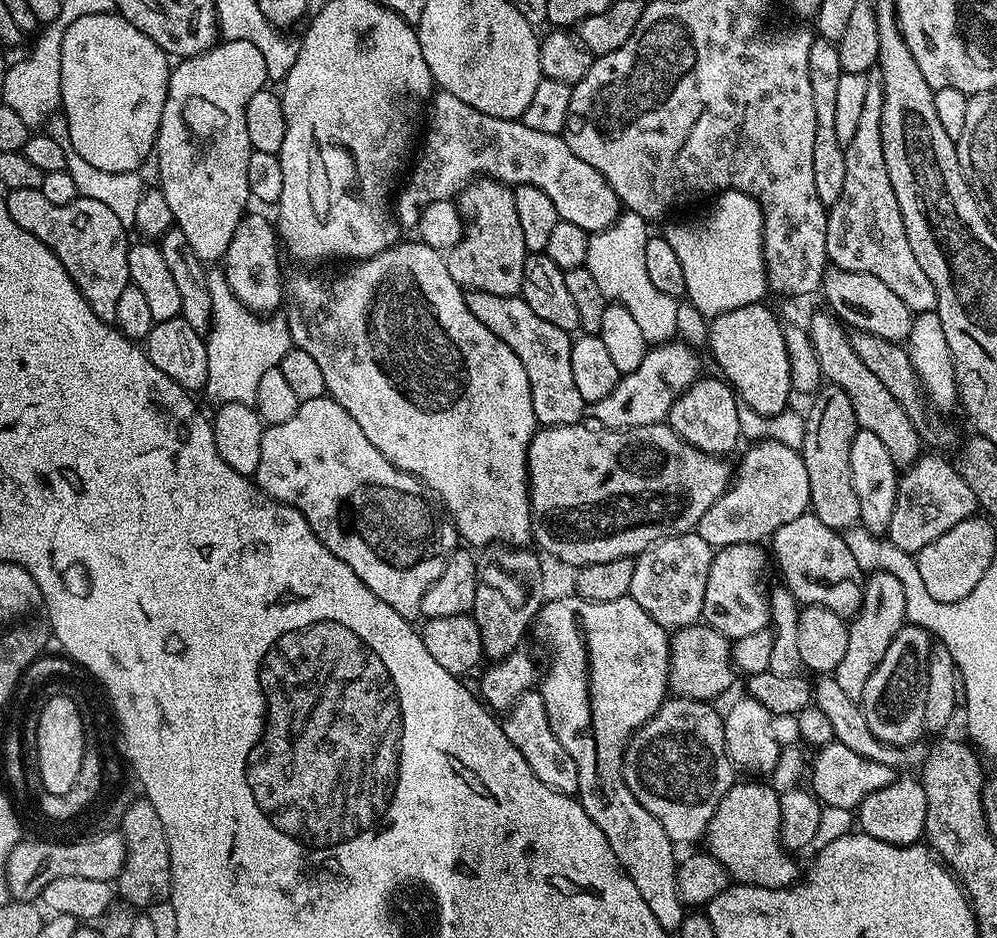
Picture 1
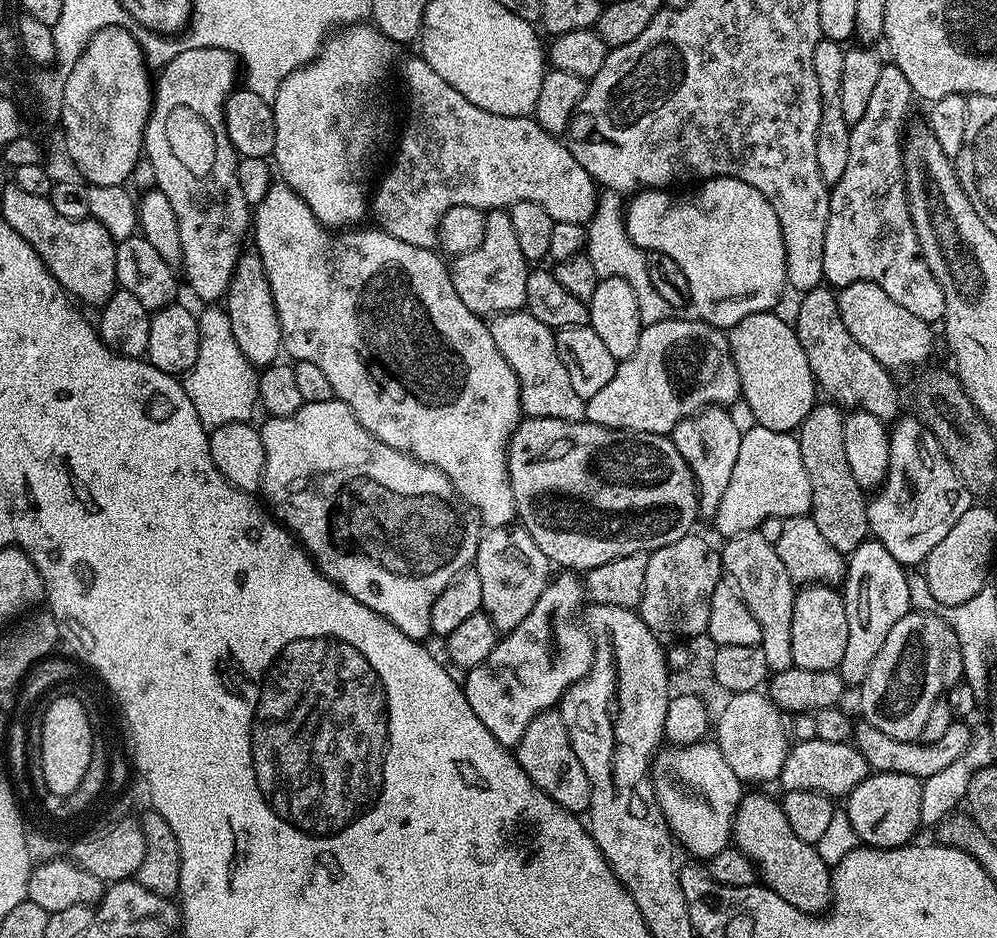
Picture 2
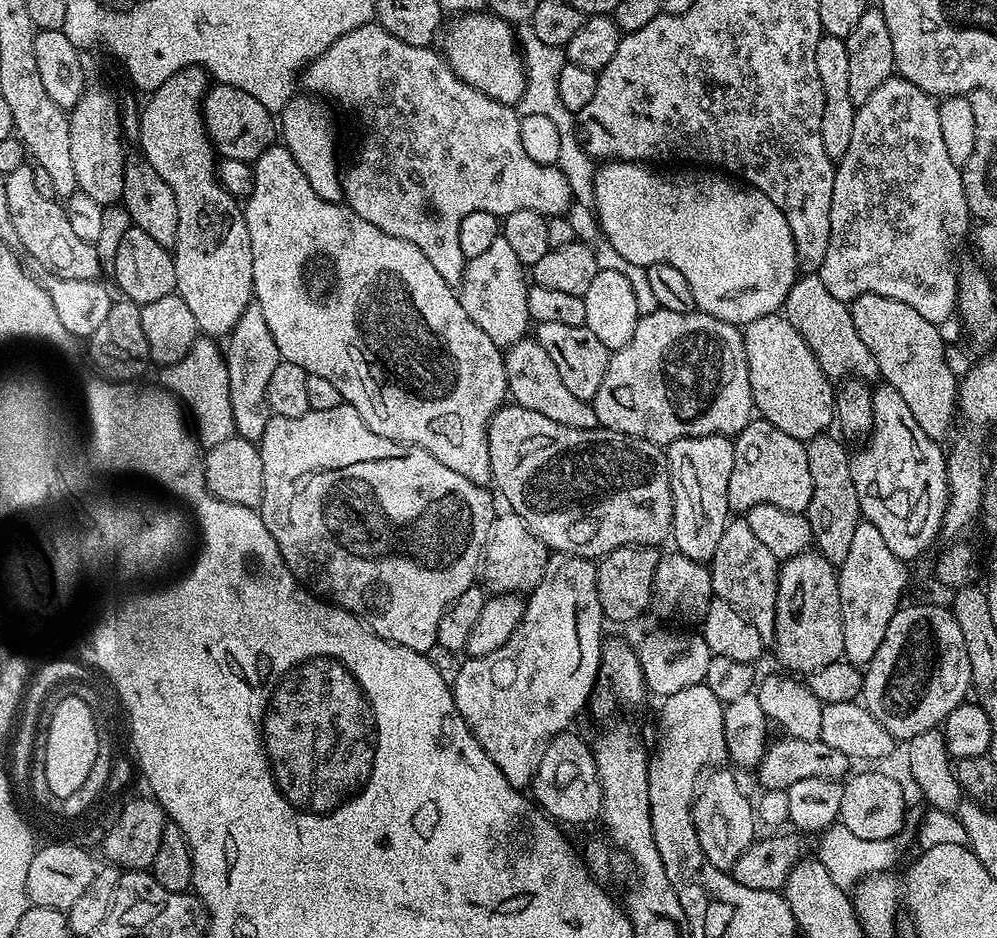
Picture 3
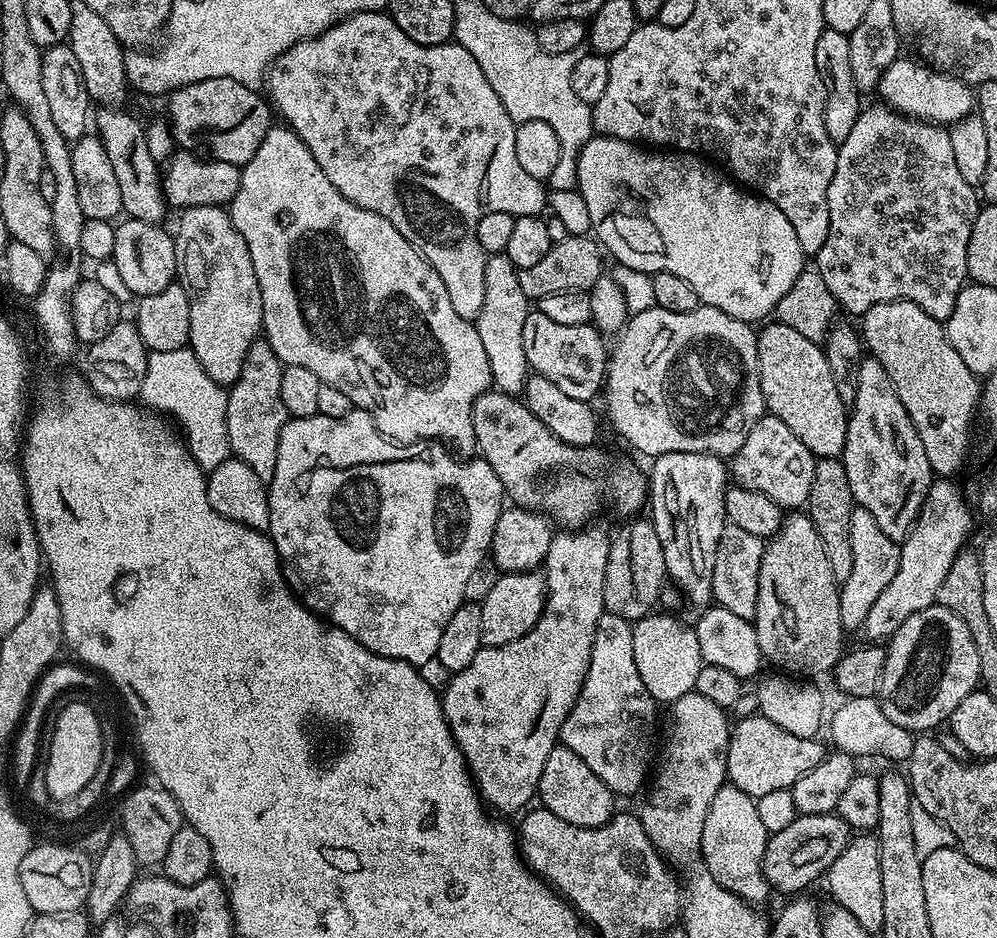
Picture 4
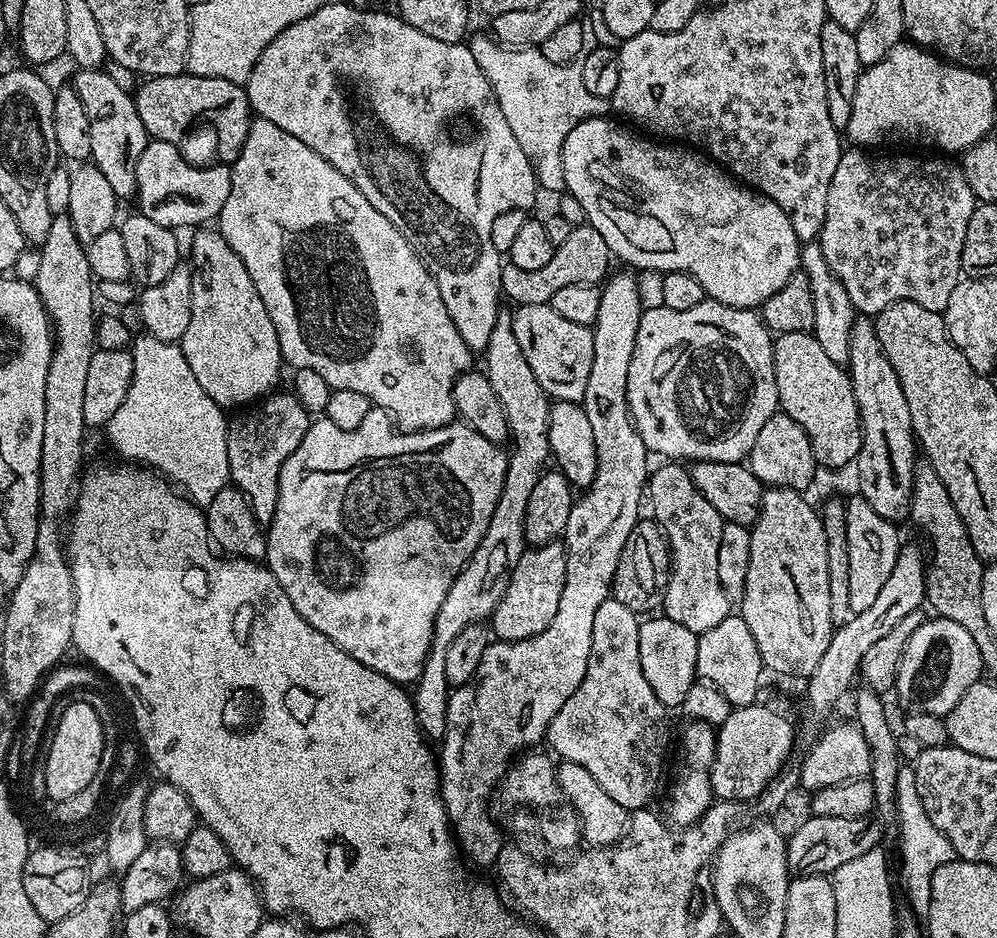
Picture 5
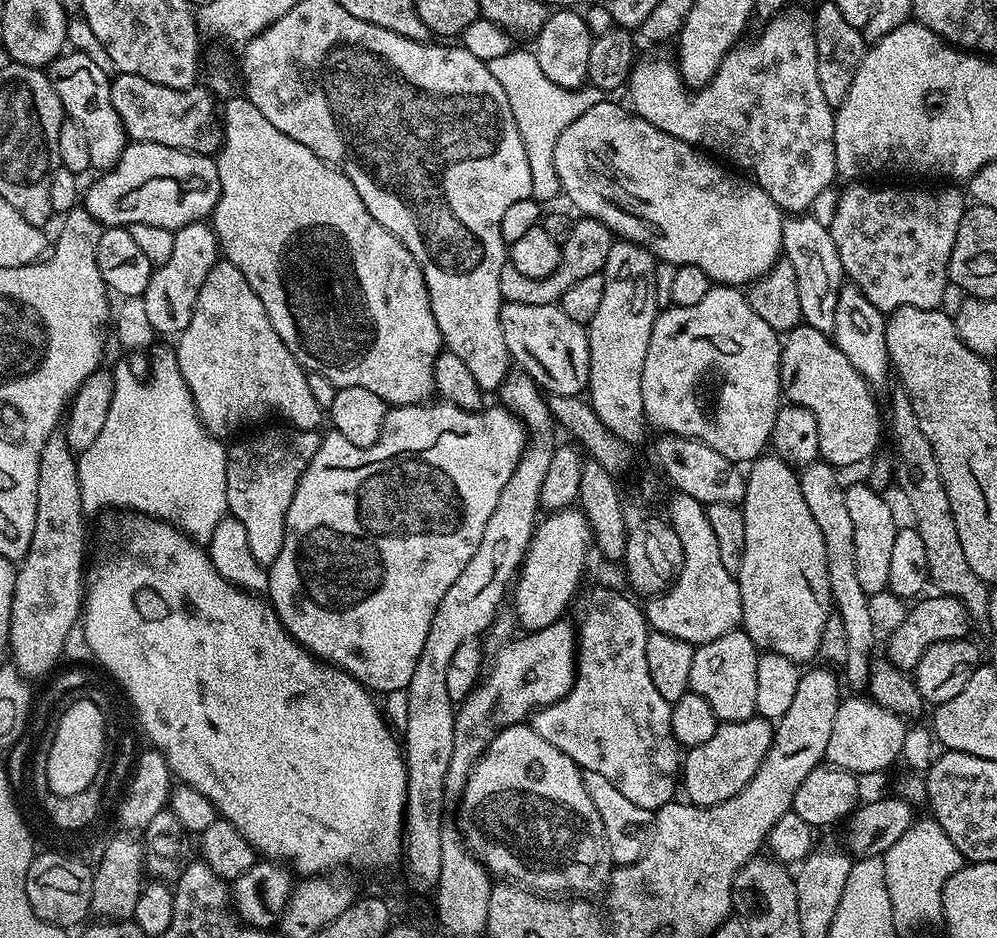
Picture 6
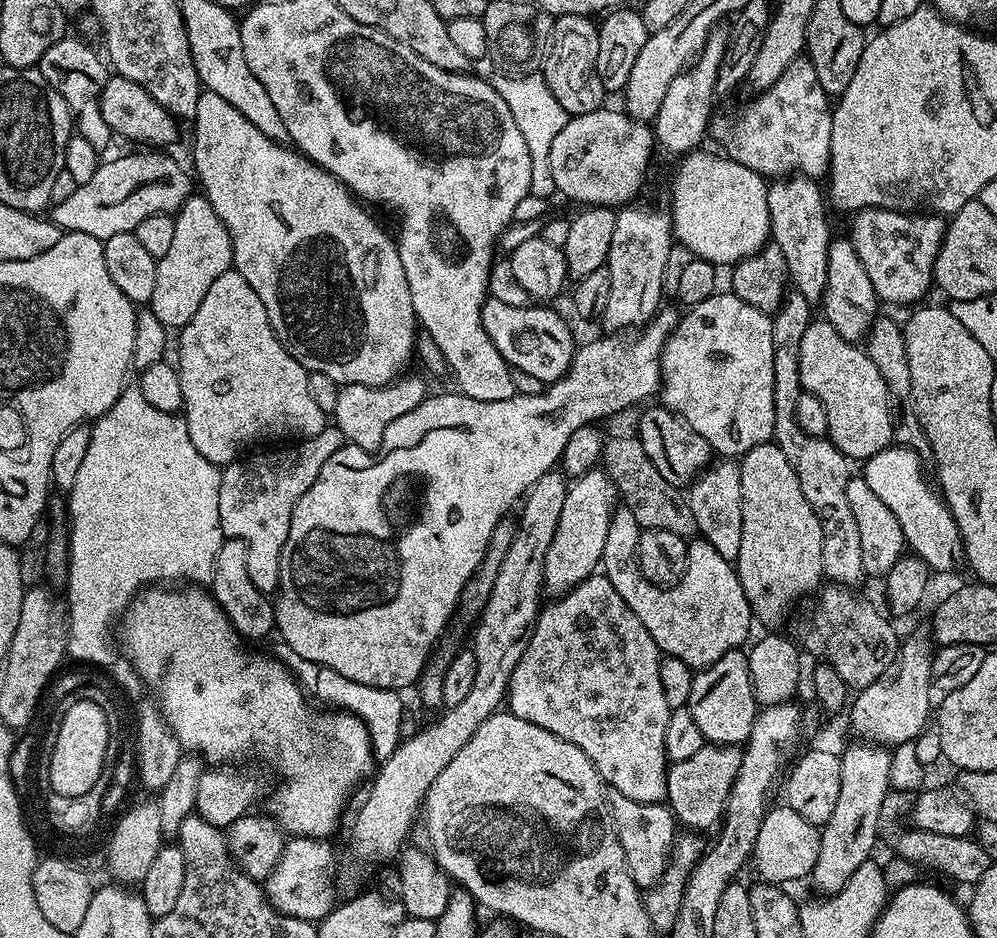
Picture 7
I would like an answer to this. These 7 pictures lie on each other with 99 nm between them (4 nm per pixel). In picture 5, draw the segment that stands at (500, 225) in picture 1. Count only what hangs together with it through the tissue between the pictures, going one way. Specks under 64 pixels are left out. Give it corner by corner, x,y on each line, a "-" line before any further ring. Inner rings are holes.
511,311
497,312
494,330
490,330
490,342
482,353
482,359
490,386
494,386
494,394
498,394
498,402
502,402
511,443
514,442
516,445
508,452
506,478
502,482
502,494
498,494
494,514
490,514
490,526
486,526
482,542
478,542
464,569
460,571
458,578
454,578
446,594
446,602
442,602
438,610
432,634
432,648
428,651
420,677
417,678
414,691
411,693
416,718
425,737
432,742
443,741
446,730
446,706
450,691
450,685
446,682
446,650
450,648
450,642
458,636
459,631
464,630
466,626
487,621
502,598
508,585
507,576
512,573
518,558
526,550
526,502
530,502
530,494
534,494
534,486
545,471
544,463
549,463
550,460
550,398
542,390
538,378
534,378
530,362
526,362
526,354
522,354
522,346
518,346
518,338
514,338

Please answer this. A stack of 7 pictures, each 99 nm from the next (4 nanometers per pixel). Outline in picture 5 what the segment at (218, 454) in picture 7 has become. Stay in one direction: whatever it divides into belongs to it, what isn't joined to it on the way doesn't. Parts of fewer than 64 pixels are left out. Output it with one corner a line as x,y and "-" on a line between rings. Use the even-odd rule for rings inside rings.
208,230
197,231
197,236
192,240
190,326
186,326
186,334
178,343
186,354
186,362
190,362
190,370
194,370
194,378
198,378
202,385
202,390
206,390
206,394
210,394
210,398
214,398
214,402
221,408
231,410
239,404
251,405
259,401
279,385
276,383
280,380
282,369
280,343
274,322
270,322
270,314
266,314
266,306
262,306
254,278
250,278
250,270
246,270
242,258
230,250
230,242
226,242
219,230
204,231

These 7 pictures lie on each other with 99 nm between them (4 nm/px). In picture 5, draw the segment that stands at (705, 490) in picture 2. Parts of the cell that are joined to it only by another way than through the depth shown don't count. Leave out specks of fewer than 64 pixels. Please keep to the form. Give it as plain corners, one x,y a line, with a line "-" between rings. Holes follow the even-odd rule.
664,462
660,469
653,471
648,477
646,500
652,503
651,515
660,525
664,539
668,541
668,550
672,557
672,566
668,577
666,603
663,605
663,615
669,616
674,622
686,626
686,630
702,633
710,630
710,626
718,626
722,618
730,615
730,601
722,590
722,582
718,582
718,542
722,542
722,530
725,521
710,506
710,502
694,486
691,471
680,462

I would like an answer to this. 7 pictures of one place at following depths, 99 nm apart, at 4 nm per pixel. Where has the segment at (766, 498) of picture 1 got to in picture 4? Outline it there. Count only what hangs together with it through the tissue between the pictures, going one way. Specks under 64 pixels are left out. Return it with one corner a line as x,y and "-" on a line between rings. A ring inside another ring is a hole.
765,414
756,423
754,430
750,430
750,434
746,434
746,442
742,442
742,446
737,450
735,456
731,457
730,476
739,487
758,494
766,494
766,498
770,498
775,504
780,505
781,509
796,508
792,510
800,510
807,505
810,498
810,486
814,486
816,461
817,457
813,456
810,450
806,450
806,446
802,446
798,434
793,434
790,426
786,426
786,422
782,422
782,418

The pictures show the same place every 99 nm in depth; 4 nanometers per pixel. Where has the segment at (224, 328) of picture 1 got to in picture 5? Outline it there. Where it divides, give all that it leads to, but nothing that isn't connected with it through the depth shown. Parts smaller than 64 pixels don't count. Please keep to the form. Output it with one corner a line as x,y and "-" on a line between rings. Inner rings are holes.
140,334
130,351
134,374
122,406
106,425
108,440
121,461
155,470
193,504
206,506
230,480
226,450
229,417
224,417
225,409
202,390
179,343

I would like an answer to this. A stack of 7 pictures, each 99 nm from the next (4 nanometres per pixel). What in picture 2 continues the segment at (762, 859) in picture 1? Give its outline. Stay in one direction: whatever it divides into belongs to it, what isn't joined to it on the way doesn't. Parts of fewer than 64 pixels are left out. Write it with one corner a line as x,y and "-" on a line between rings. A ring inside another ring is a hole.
752,792
749,796
748,793
741,795
736,817
732,819
731,843
756,865
763,887
774,890
774,894
778,894
778,898
790,902
790,906
803,912
820,914
831,905
832,868
824,861
822,854
818,854
815,844
802,842
802,838
798,838
798,834
794,834
794,830
790,830
790,822
786,822
783,803
777,797
775,800
774,797
767,796
764,792

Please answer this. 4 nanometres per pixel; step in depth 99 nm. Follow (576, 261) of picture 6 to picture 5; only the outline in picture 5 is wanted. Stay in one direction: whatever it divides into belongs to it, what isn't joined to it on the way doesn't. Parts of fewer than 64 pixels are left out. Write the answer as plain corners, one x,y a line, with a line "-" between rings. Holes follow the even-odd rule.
586,222
577,223
570,230
566,242
554,250
550,262
541,266
538,270
521,270
508,262
500,268
500,290
505,297
513,300
513,305
522,304
548,304
550,298
554,298
555,292
566,286
578,286
579,284
599,285
609,275
608,263
613,263
614,257
602,234
594,230

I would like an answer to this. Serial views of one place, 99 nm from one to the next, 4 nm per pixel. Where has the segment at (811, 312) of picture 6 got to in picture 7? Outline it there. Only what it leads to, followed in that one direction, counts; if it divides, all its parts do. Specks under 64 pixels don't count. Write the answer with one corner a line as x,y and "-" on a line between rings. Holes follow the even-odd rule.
799,174
776,178
768,184
768,209
770,210
770,240
782,250
786,258
791,287
813,306
824,299
826,290
826,262
828,247
834,233
828,229
828,216
824,213
826,196
815,179

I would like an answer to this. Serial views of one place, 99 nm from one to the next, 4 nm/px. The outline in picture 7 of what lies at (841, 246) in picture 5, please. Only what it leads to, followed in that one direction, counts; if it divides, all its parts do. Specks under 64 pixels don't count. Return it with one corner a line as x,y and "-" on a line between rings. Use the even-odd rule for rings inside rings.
861,208
852,220
850,239
854,246
854,254
858,254
858,262
862,262
866,275
870,278
870,286
874,286
877,301
888,304
912,304
920,300
933,287
934,262
938,258
938,250
944,241
946,220
940,214
909,214
895,212
892,208

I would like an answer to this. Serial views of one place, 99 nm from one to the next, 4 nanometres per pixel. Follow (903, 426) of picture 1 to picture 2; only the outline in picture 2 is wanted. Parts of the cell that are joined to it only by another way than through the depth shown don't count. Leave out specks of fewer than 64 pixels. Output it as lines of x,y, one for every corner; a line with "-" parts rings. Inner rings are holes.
821,286
803,293
799,299
794,327
798,342
802,342
802,350
806,350
806,362
810,362
812,377
816,379
823,395
825,392
829,401
845,409
861,408
868,414
874,414
879,420
895,421
901,409
899,410
900,396
892,381
893,373
883,368
878,358
870,354
870,350
862,350
862,346
854,342
850,330
846,330
846,322
842,322
836,292
831,287

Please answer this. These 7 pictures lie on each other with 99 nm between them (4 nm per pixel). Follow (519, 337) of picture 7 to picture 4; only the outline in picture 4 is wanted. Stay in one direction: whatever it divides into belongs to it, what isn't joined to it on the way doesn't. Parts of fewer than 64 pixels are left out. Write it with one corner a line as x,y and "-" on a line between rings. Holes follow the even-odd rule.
538,310
529,311
526,327
522,330
522,350
526,350
529,369
535,375
554,382
558,390
570,394
570,398
578,398
589,402
601,395
608,375
610,359
609,345
604,345
605,337
599,328
592,324
582,326
562,326
546,318

